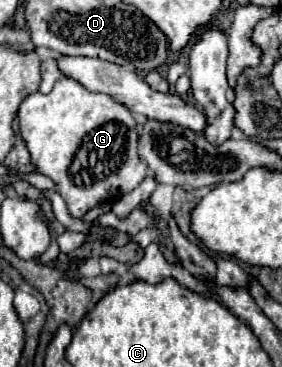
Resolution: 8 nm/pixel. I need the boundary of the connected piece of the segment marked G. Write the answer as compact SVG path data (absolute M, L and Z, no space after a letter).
M61 77L61 81L57 81L49 95L27 95L19 107L19 129L21 143L29 151L33 171L49 177L55 183L55 189L65 199L69 213L77 219L101 201L113 203L117 197L127 195L147 175L147 169L145 165L141 165L141 159L137 155L137 123L131 111L125 105L115 103L105 93L87 91L71 77Z

